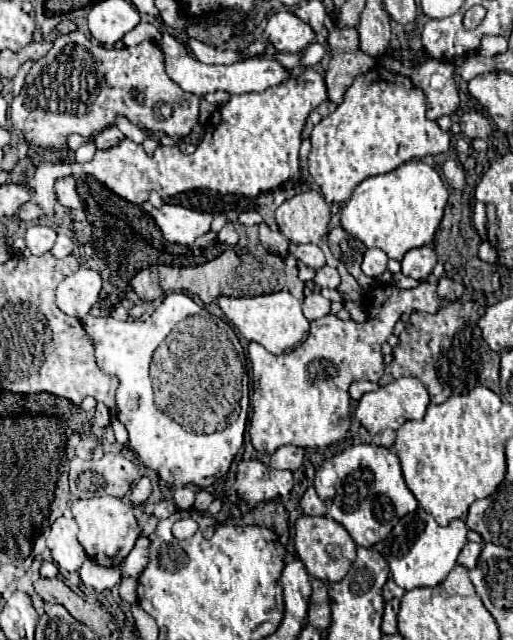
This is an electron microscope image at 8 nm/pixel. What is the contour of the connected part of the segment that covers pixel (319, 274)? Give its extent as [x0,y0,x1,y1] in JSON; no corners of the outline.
[314,267,340,289]

